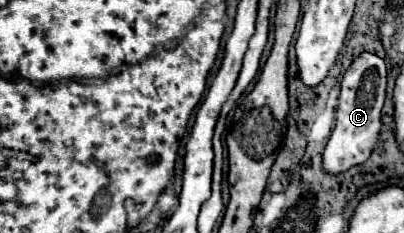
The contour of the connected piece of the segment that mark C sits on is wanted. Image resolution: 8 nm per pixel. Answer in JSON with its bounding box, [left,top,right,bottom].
[322,51,386,175]

